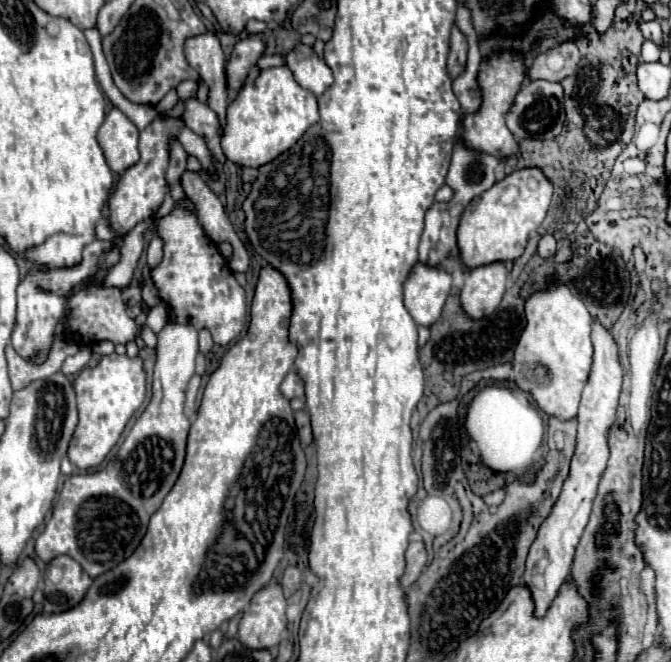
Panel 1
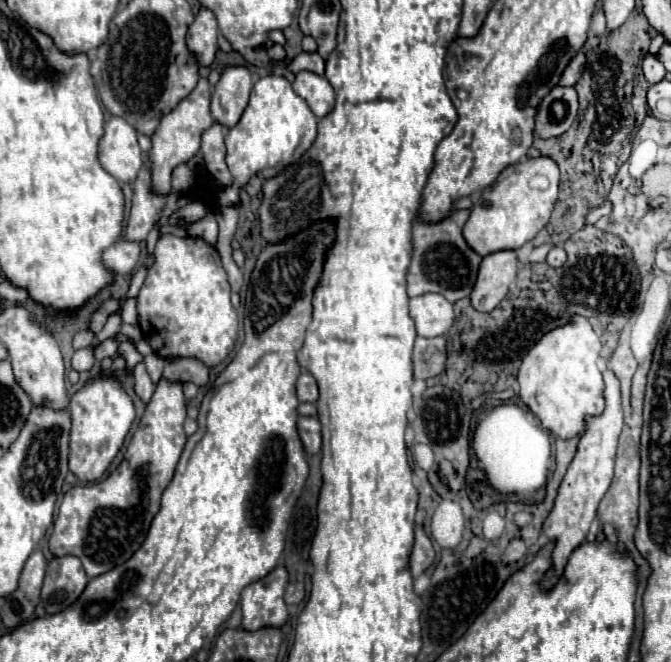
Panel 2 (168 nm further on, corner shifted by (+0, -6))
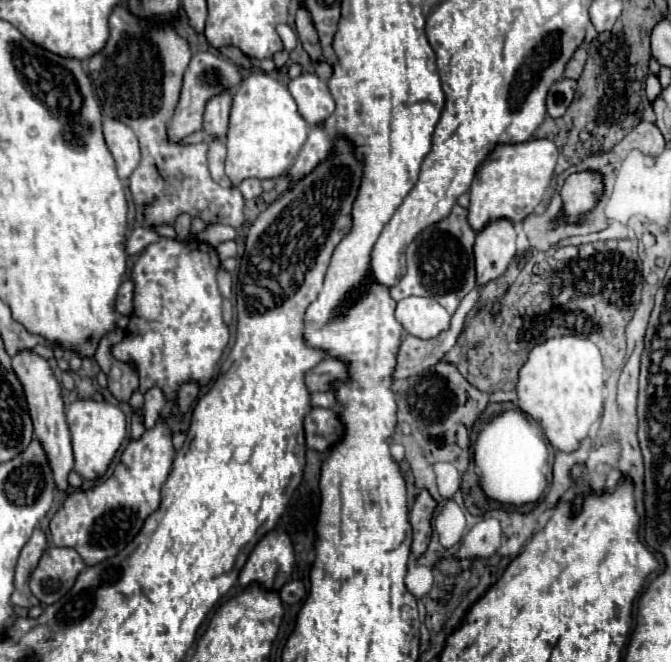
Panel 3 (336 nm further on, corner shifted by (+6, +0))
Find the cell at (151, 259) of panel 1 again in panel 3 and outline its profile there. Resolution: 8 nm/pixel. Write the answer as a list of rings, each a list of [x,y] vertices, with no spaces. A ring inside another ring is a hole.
[[[209,224],[203,232],[197,234],[197,240],[207,242],[211,246],[217,246],[217,244],[221,244],[225,240],[235,240],[235,234],[237,232],[233,228],[229,228],[229,226],[225,226],[225,224]]]

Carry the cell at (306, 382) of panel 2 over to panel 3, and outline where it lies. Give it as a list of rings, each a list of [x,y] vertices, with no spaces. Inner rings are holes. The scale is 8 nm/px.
[[[325,358],[305,376],[305,386],[309,392],[325,392],[331,388],[333,380],[347,380],[347,368],[339,360]]]

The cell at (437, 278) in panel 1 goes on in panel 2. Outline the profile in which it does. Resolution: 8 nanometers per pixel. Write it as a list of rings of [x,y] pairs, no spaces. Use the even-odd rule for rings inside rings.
[[[423,294],[409,300],[409,314],[415,320],[417,336],[435,338],[449,332],[455,322],[453,304],[441,294]]]

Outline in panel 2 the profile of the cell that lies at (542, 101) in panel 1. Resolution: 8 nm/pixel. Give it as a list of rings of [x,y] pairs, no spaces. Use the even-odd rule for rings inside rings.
[[[555,86],[539,104],[535,116],[535,136],[557,138],[573,124],[577,116],[575,88]]]

